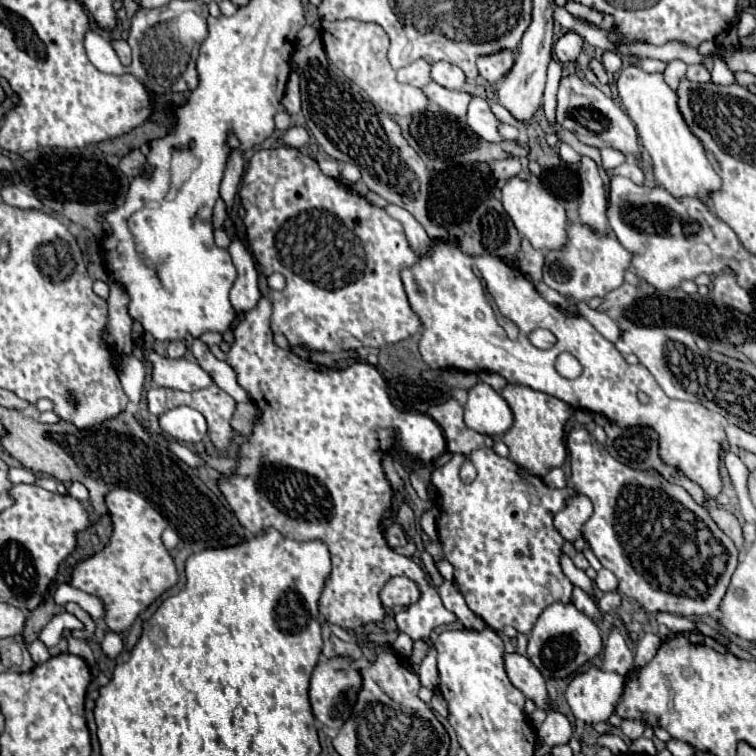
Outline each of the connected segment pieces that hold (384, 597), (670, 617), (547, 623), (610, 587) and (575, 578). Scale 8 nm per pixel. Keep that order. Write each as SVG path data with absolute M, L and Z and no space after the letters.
M395 576L387 580L387 584L383 584L379 596L385 608L393 608L393 606L411 606L419 600L420 592L407 576Z
M659 612L656 614L656 620L659 624L666 625L672 632L698 632L693 621L684 616L671 614L666 612Z
M555 602L543 610L543 614L537 618L529 642L527 642L527 658L545 678L569 678L581 668L585 662L599 656L603 648L599 628L581 614L573 604L561 604Z
M603 568L603 570L597 572L595 584L597 584L597 588L603 590L603 592L615 592L615 590L617 590L617 578L615 578L615 574L609 572L607 568Z
M561 556L561 568L563 568L563 572L565 572L565 576L575 584L575 586L579 586L579 588L583 588L585 592L591 592L591 598L595 598L595 592L593 592L593 582L587 578L587 574L583 572L583 570L579 570L573 562L571 562L571 558L569 556Z

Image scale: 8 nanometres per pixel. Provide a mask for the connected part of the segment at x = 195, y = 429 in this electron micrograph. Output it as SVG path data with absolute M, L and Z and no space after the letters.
M187 406L173 408L159 416L159 426L177 442L197 444L207 436L207 422L203 414Z

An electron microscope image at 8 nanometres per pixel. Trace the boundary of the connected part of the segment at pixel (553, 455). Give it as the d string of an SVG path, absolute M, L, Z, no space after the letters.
M507 384L501 396L507 400L515 416L513 426L503 436L503 442L509 448L509 458L517 466L521 466L523 470L539 478L543 478L551 468L559 468L567 456L567 450L563 444L563 424L573 414L573 408L563 400L557 400L553 396L547 396L543 392L537 392L519 384Z

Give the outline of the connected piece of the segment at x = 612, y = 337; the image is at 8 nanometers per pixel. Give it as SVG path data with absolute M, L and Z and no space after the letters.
M577 302L577 308L579 308L579 314L583 318L587 318L603 338L607 338L609 342L619 340L619 328L617 328L617 324L607 314L591 310L585 302Z

